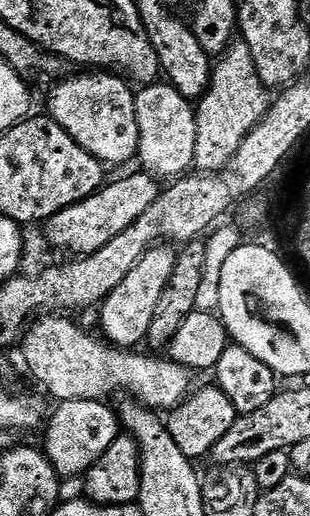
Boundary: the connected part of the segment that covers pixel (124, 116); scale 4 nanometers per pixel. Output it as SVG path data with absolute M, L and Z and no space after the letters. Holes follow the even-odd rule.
M83 73L68 77L52 86L51 100L46 110L50 118L57 119L61 129L104 165L110 163L130 164L129 153L133 145L121 145L121 137L139 137L137 109L134 90L127 88L128 80L115 73ZM119 78L119 79L118 79ZM127 82L127 83L126 83ZM51 110L51 111L50 111Z

